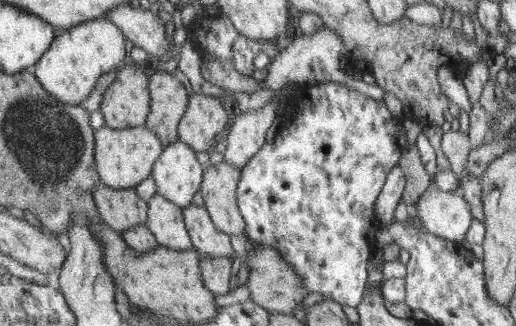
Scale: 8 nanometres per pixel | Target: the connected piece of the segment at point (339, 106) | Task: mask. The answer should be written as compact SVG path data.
M320 82L312 85L310 83L310 86L308 83L307 88L299 91L298 101L294 103L294 107L296 107L296 113L292 113L292 117L288 117L288 123L285 124L281 133L272 136L263 149L255 155L255 158L242 169L238 201L239 209L247 221L247 236L264 246L276 248L282 253L284 258L296 268L296 272L303 279L304 286L310 291L319 290L324 297L334 298L344 306L358 309L364 303L364 289L367 289L366 283L368 283L368 259L372 255L372 247L370 247L368 239L370 239L370 235L374 235L374 224L378 223L375 203L385 187L388 175L391 174L394 167L397 167L408 145L406 129L402 124L403 119L397 119L392 115L383 100L377 101L367 97L364 93L340 82Z

